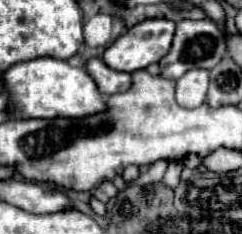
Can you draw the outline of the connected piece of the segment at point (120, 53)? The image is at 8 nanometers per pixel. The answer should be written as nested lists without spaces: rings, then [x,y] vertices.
[[[147,19],[143,23],[133,25],[127,29],[125,35],[117,37],[111,47],[103,53],[103,63],[111,65],[111,69],[119,69],[123,73],[133,73],[137,69],[145,69],[151,63],[157,63],[171,47],[171,39],[175,33],[175,23],[169,19]]]

